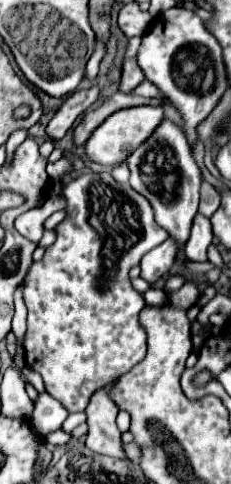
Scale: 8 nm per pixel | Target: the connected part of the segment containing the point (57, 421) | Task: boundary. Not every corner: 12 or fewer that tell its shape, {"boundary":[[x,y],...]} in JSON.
{"boundary":[[41,393],[31,415],[33,431],[47,437],[69,413],[49,393]]}

